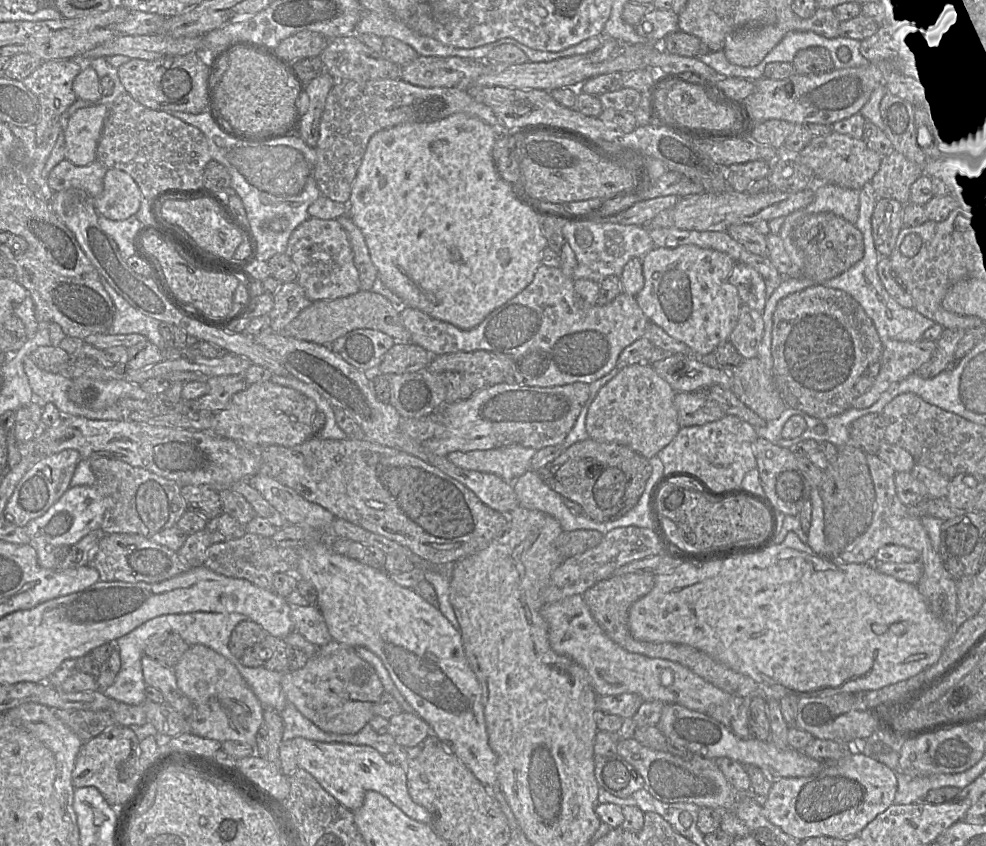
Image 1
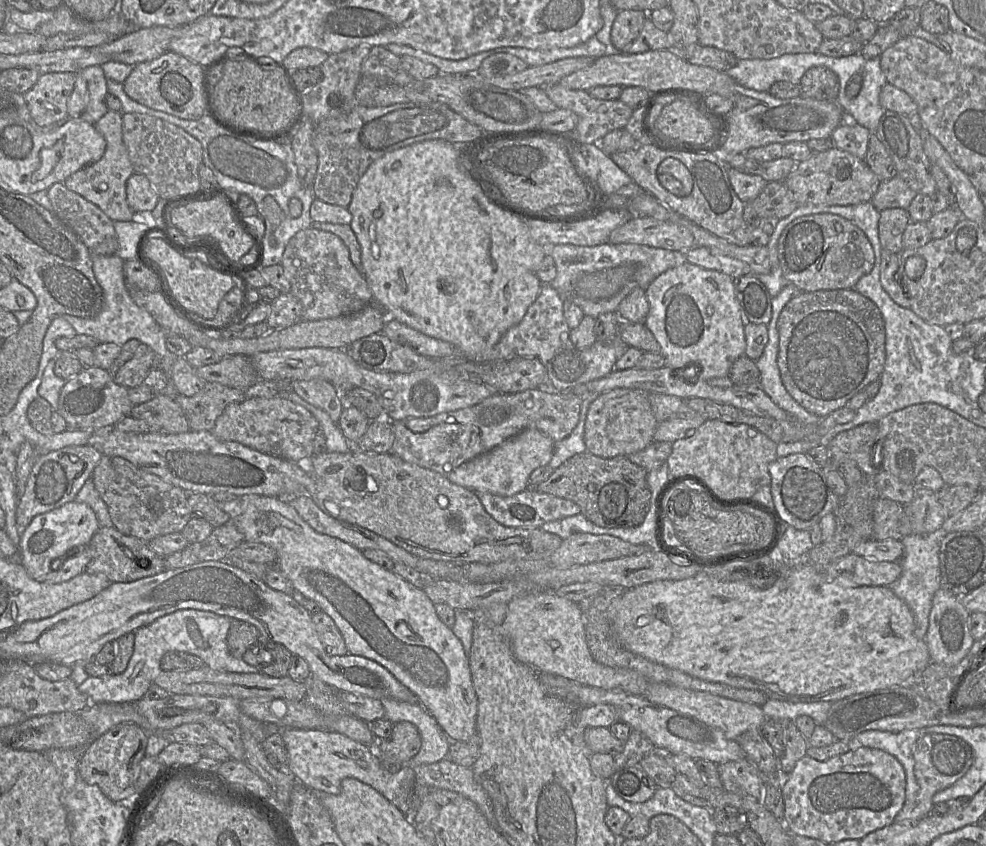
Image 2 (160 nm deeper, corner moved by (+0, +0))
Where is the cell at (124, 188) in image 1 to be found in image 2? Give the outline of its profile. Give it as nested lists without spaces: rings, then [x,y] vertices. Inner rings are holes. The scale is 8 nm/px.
[[[133,173],[127,180],[126,197],[130,208],[141,217],[148,217],[160,199],[148,178],[139,173]]]

